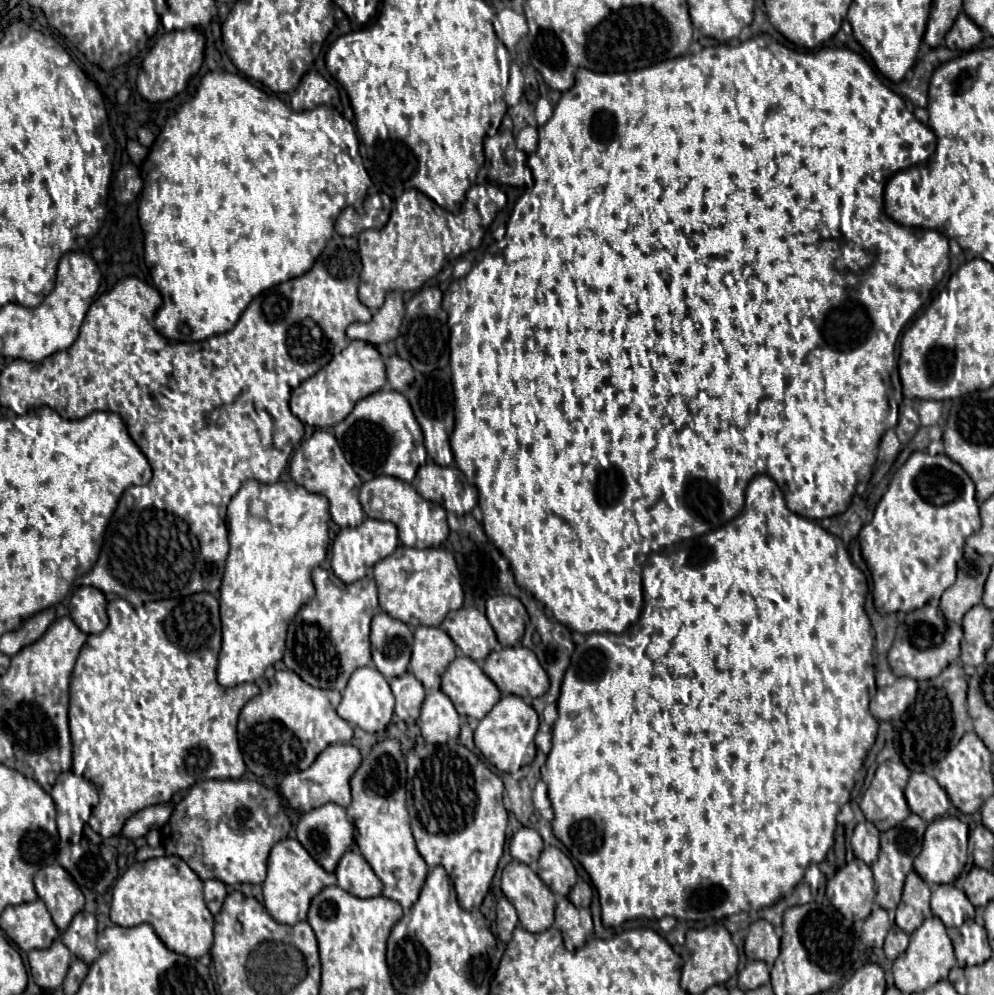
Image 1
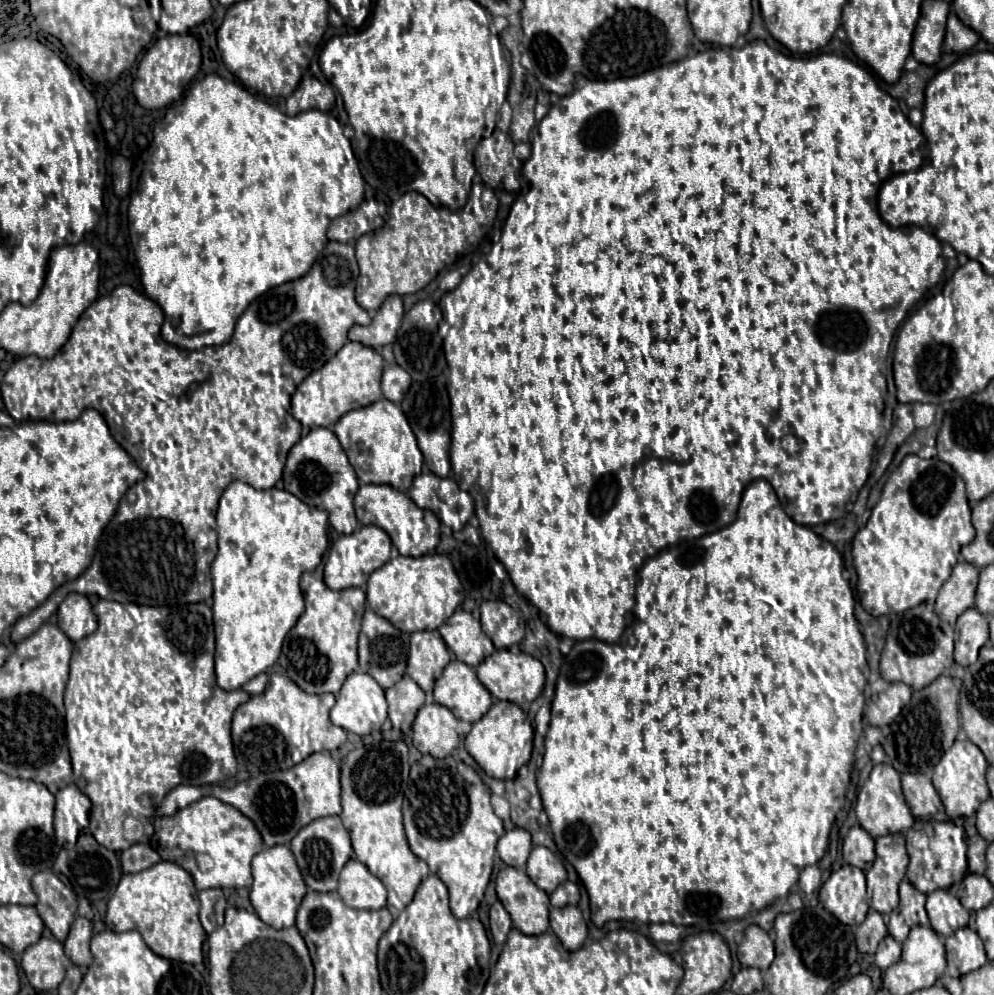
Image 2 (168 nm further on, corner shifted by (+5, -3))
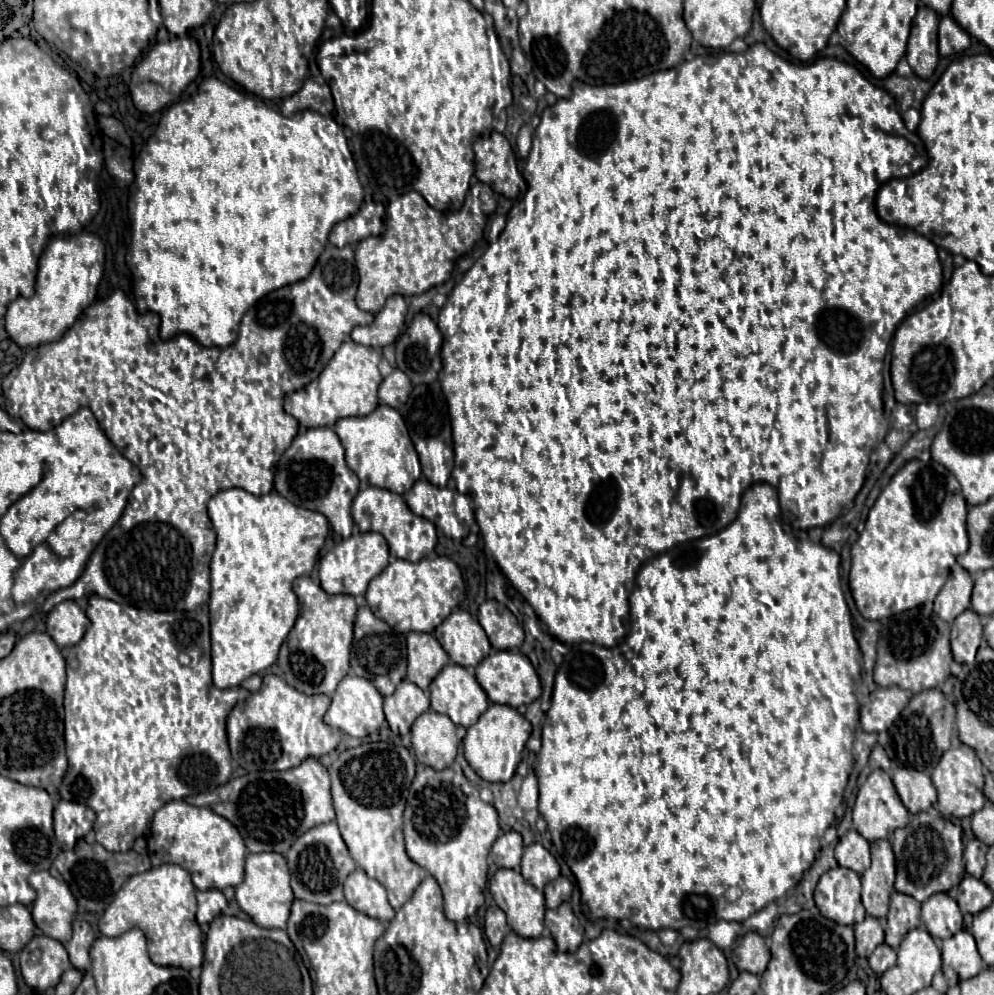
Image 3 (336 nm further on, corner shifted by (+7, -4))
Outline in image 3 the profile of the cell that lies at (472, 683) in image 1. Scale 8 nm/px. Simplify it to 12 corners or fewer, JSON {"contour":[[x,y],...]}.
{"contour":[[445,665],[429,689],[431,709],[475,725],[489,699],[475,675]]}

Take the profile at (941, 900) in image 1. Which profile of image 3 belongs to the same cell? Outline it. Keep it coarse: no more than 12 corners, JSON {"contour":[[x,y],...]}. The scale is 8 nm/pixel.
{"contour":[[935,893],[923,903],[921,921],[935,939],[963,929],[957,901]]}

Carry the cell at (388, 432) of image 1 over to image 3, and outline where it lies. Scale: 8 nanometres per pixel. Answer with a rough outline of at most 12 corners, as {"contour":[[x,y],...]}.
{"contour":[[387,405],[335,433],[361,483],[405,493],[421,472]]}

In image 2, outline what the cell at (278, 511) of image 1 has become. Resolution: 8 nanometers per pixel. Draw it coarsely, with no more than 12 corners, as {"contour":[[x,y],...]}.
{"contour":[[231,482],[211,564],[215,676],[277,662],[327,512]]}

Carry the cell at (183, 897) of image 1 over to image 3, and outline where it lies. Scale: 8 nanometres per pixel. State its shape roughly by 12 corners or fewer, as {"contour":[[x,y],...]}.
{"contour":[[179,865],[133,875],[99,919],[139,927],[161,967],[203,963],[191,877]]}

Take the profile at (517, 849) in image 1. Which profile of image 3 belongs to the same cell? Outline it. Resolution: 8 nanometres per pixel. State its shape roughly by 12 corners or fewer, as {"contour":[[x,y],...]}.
{"contour":[[501,833],[489,851],[497,867],[519,867],[523,839]]}

